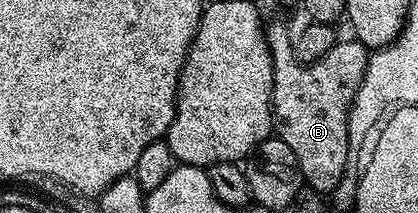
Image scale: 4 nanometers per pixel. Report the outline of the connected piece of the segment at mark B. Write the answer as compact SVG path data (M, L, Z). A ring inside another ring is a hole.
M281 22L268 23L265 26L265 42L269 46L271 52L271 60L273 61L273 128L276 137L283 140L283 144L287 144L287 148L291 148L291 152L295 152L295 160L297 166L301 170L301 177L304 185L311 187L313 190L317 190L323 195L332 195L333 191L337 189L338 184L341 183L341 177L345 174L345 167L350 165L351 151L349 148L349 110L353 107L353 101L355 96L359 92L359 84L363 84L363 76L367 72L367 64L369 63L370 51L362 44L362 42L356 40L339 40L330 50L324 54L322 58L317 58L314 62L302 63L295 56L293 51L293 38L291 37L291 30L284 26Z

